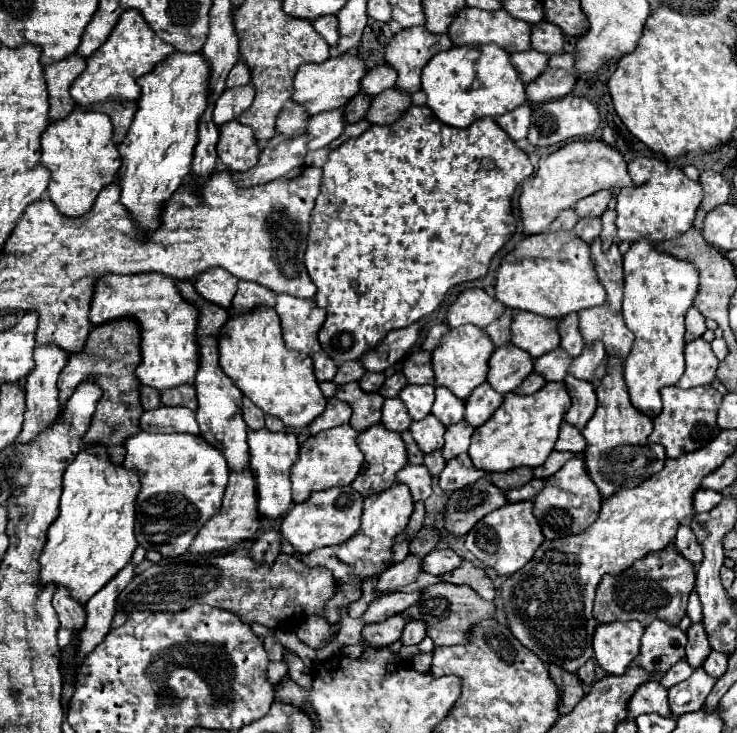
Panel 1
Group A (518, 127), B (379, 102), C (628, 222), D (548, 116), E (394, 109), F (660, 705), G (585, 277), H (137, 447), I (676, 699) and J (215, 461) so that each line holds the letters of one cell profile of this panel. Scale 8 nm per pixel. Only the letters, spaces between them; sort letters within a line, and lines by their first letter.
A
B E
C
D
F
G
H J
I

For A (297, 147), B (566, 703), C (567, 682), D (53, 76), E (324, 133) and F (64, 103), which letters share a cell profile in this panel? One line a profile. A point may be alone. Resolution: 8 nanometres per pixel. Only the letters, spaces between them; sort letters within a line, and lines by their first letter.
A
B C
D F
E

